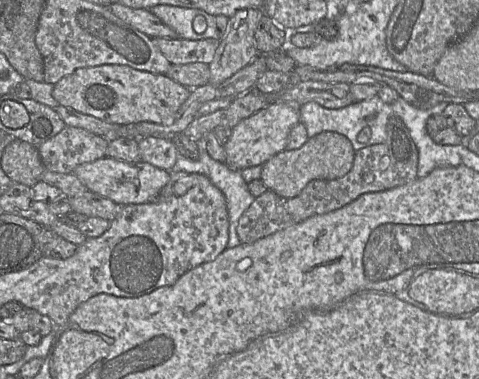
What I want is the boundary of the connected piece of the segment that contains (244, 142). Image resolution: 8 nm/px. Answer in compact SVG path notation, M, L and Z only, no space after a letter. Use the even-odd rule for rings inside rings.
M273 101L255 114L241 120L232 128L232 135L224 145L226 161L230 168L243 170L264 164L287 147L291 129L300 122L300 107Z

